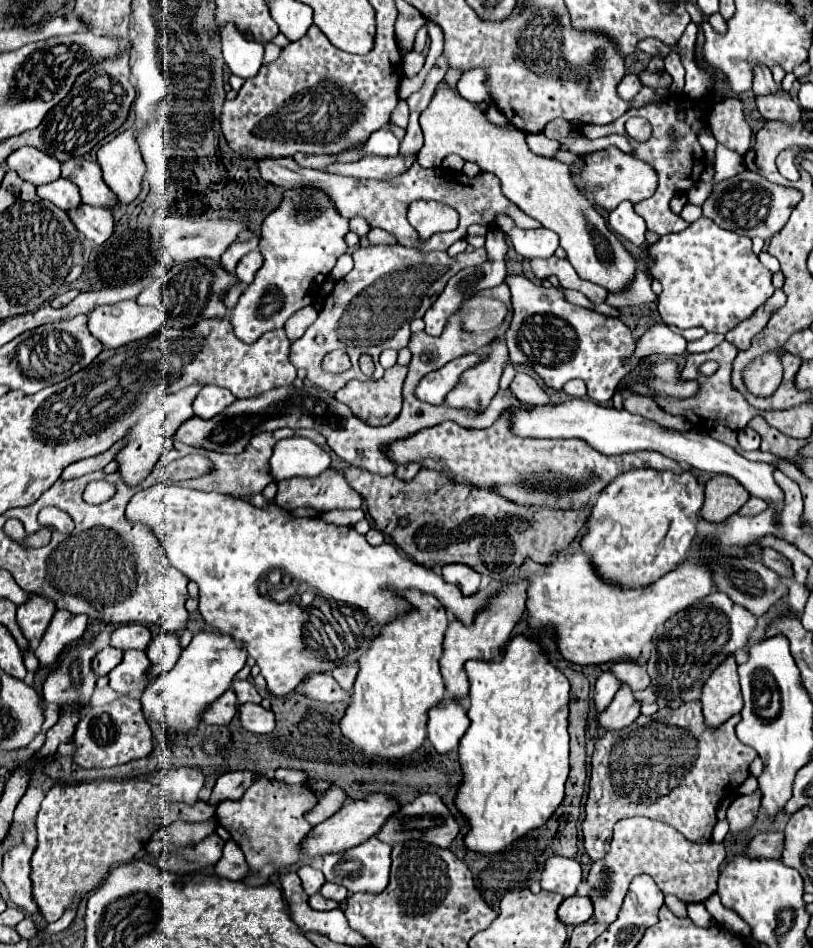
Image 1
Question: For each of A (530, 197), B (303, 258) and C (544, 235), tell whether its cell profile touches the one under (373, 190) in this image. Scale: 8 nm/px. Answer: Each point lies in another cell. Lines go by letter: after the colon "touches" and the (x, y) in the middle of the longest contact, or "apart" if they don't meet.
A: touches (510, 198)
B: touches (323, 192)
C: touches (513, 222)

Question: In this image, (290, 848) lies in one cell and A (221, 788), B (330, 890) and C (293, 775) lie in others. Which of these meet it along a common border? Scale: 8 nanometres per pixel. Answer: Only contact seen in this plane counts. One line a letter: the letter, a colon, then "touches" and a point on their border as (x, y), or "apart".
A: touches (242, 794)
B: apart
C: touches (286, 782)

